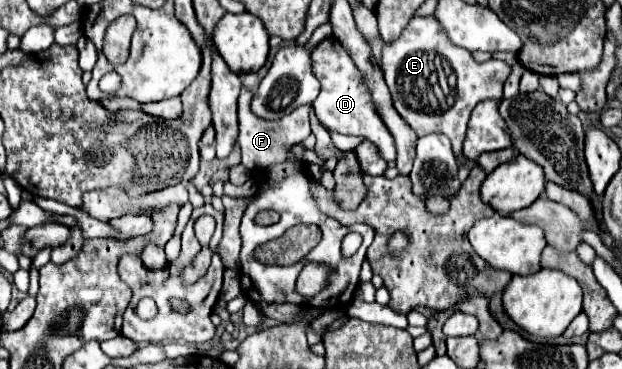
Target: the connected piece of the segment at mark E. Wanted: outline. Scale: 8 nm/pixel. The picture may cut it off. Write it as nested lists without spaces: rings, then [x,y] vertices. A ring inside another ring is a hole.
[[[413,17],[397,41],[385,43],[381,69],[399,115],[419,137],[425,133],[447,135],[455,157],[463,157],[461,145],[473,107],[485,99],[501,99],[503,83],[511,75],[511,67],[505,61],[489,59],[487,63],[477,63],[469,51],[451,45],[435,17]],[[435,93],[445,93],[445,97],[439,99]]]

